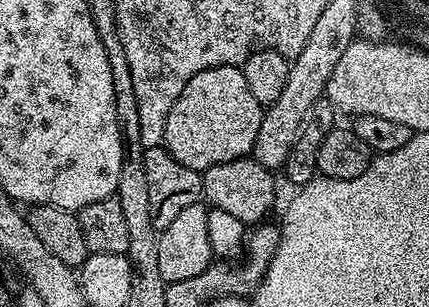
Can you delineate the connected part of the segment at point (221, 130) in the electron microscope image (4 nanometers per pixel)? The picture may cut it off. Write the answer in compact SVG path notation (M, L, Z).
M241 66L204 69L184 85L184 93L176 97L172 113L168 113L168 125L164 146L166 150L188 165L188 169L204 172L212 165L245 159L256 145L256 133L260 133L260 121L264 104L252 97L248 81Z

